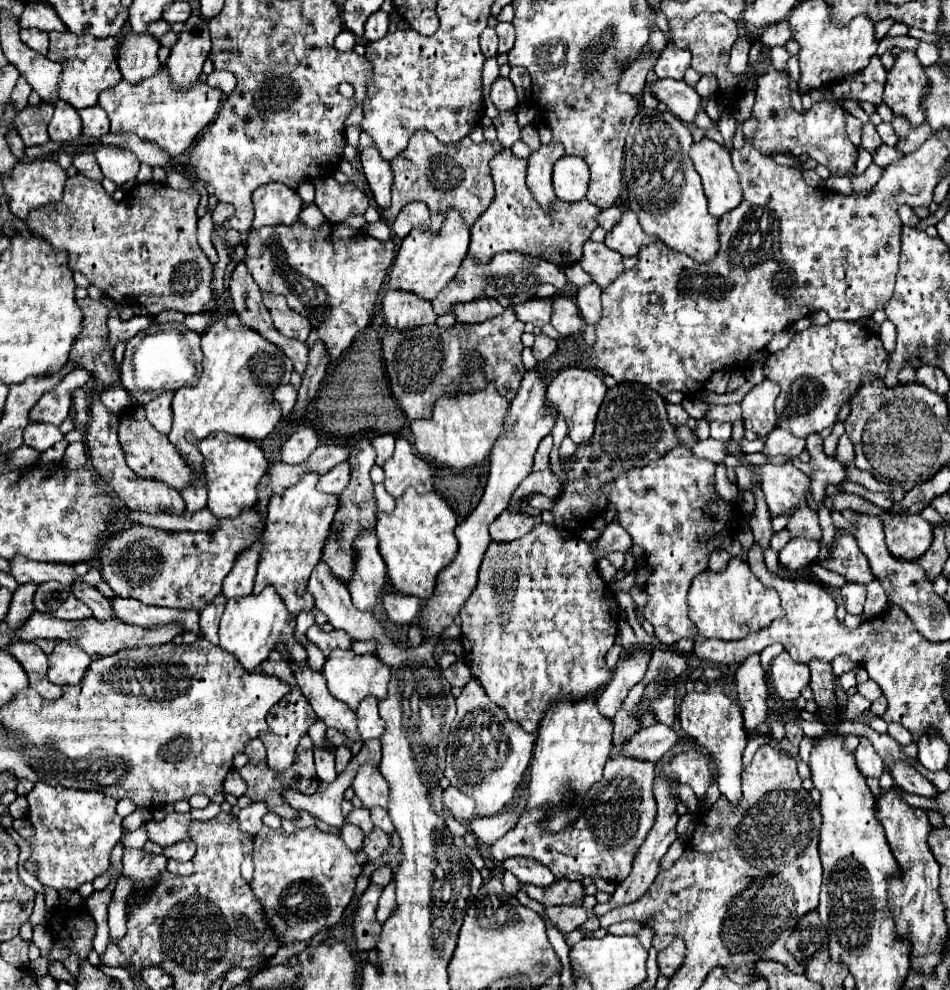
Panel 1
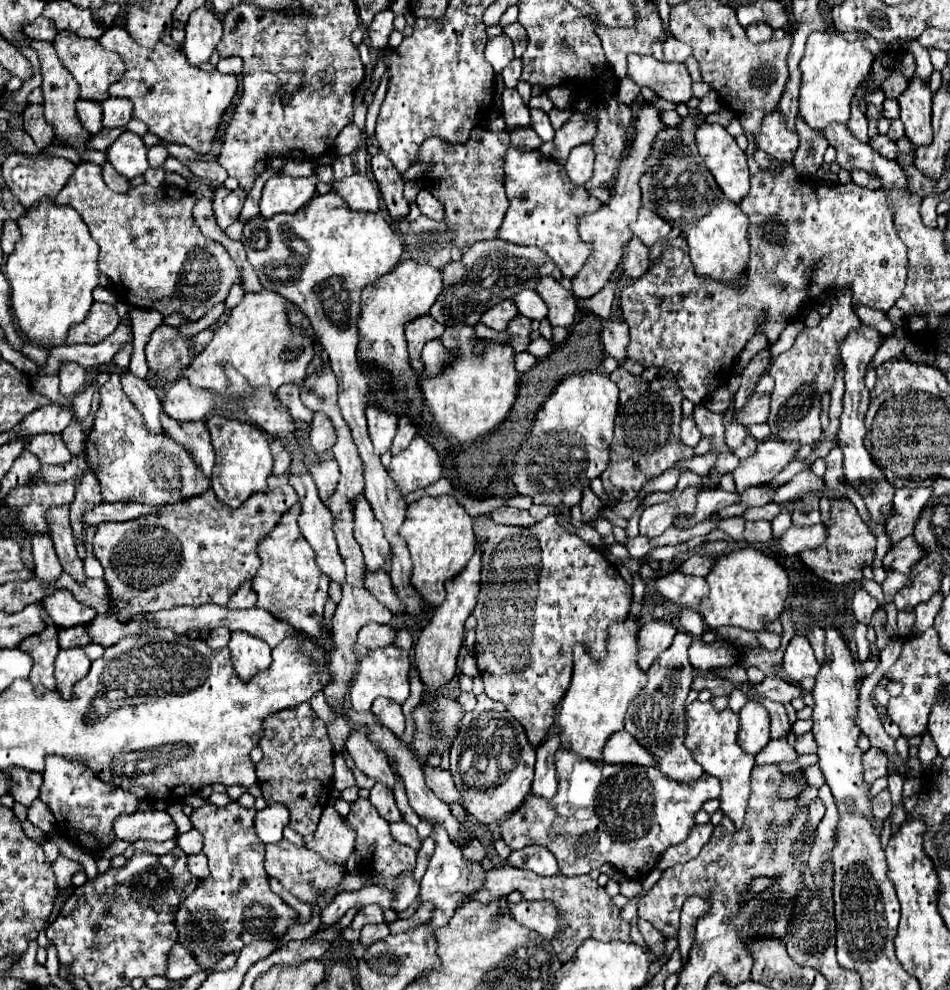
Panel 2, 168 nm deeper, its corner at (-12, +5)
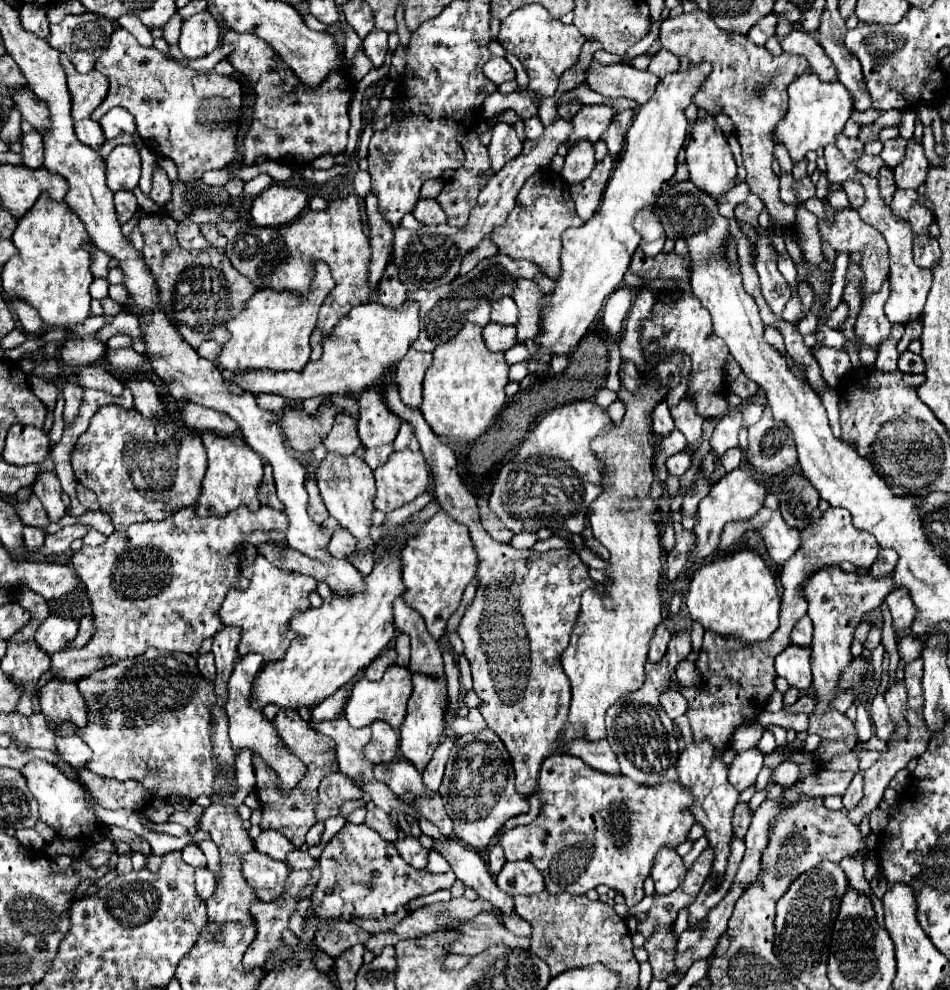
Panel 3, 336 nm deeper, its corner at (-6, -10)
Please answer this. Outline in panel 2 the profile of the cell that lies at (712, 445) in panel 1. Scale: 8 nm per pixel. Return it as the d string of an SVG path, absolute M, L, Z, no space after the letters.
M651 366L643 374L633 376L625 368L617 368L609 378L617 382L621 396L611 442L611 462L603 472L603 484L615 498L633 500L651 478L661 476L679 460L693 458L695 454L693 448L685 446L679 438L683 394L671 372Z

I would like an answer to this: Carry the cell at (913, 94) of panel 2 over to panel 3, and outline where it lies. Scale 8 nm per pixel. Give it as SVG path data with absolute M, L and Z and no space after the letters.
M909 139L905 149L905 159L893 169L897 187L905 187L905 189L921 187L927 177L927 167L929 167L929 161L923 153L923 145L917 143L915 139Z

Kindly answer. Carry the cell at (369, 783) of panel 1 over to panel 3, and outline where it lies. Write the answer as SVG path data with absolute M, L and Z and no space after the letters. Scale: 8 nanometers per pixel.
M339 715L337 721L321 723L317 727L317 731L321 731L323 735L329 735L335 741L339 769L349 779L361 779L363 783L375 781L375 777L373 777L375 765L369 763L369 759L365 759L365 753L363 753L365 743L369 743L369 739L371 739L369 727L355 729L347 723L347 719L343 715Z

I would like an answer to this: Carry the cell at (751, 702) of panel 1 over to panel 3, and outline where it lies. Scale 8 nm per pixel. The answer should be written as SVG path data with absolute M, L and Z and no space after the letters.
M751 747L747 751L737 753L731 767L729 767L729 781L739 791L753 785L759 771L761 771L761 767L763 767L763 759L765 759L765 755L761 753L759 747Z

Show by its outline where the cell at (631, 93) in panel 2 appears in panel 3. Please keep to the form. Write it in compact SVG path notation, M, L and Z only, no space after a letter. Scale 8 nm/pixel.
M625 109L621 113L617 113L613 117L613 121L609 123L609 127L605 129L603 133L603 141L607 143L609 147L609 153L617 155L621 149L623 149L623 143L625 143L625 133L627 129L631 127L631 121L633 121L633 111L631 109Z

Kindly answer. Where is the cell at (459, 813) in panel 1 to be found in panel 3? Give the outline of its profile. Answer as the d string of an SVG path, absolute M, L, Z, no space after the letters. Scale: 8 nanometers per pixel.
M389 761L375 765L375 779L383 781L395 795L415 793L417 799L435 795L435 791L423 783L421 771L417 771L417 767L413 767L409 761Z

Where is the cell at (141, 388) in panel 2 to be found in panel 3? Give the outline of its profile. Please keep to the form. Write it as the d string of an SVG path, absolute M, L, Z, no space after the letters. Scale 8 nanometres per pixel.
M85 367L79 371L79 383L81 387L89 387L89 389L99 389L99 391L107 391L111 395L121 395L121 391L125 389L125 385L113 377L107 369L103 367Z

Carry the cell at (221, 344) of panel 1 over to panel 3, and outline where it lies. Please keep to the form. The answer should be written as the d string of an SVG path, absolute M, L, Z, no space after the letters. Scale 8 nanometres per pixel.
M315 263L315 279L311 285L311 293L305 297L293 293L275 293L275 291L257 291L253 299L245 305L245 311L237 315L237 319L227 323L227 331L231 333L229 341L221 347L221 353L213 361L217 367L227 369L229 373L239 371L303 371L309 361L309 337L317 323L317 313L327 297L327 293L335 287L331 271L325 263Z

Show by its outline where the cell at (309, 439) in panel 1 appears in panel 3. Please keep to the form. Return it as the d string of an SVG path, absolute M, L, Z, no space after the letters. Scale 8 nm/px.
M339 413L335 415L331 433L321 443L327 449L327 453L337 453L341 457L351 455L361 445L353 419L349 419L347 415L339 415Z

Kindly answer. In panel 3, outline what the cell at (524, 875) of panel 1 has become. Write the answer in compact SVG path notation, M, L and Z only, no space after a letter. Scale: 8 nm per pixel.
M529 861L505 863L497 875L497 885L507 895L535 895L545 889L545 877Z

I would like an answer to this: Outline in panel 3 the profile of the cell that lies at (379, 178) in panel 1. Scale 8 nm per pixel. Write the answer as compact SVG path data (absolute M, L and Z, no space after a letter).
M369 191L365 197L365 209L367 209L367 221L369 221L369 243L373 247L373 255L371 255L371 265L369 265L369 281L371 283L379 283L379 279L383 277L383 271L391 259L393 253L393 225L383 217L383 213L379 211L379 199L375 195L375 191Z

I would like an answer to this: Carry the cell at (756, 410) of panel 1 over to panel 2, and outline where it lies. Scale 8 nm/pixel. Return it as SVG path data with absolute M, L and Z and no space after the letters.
M753 392L747 398L747 404L743 406L741 412L733 414L733 422L741 424L741 426L753 426L753 424L761 424L767 420L767 408L769 408L769 396L761 396L757 392Z

